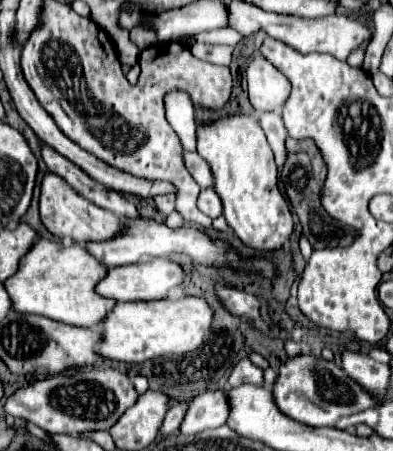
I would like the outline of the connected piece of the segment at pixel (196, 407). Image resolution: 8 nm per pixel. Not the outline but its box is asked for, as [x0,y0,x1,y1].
[180,390,230,434]

